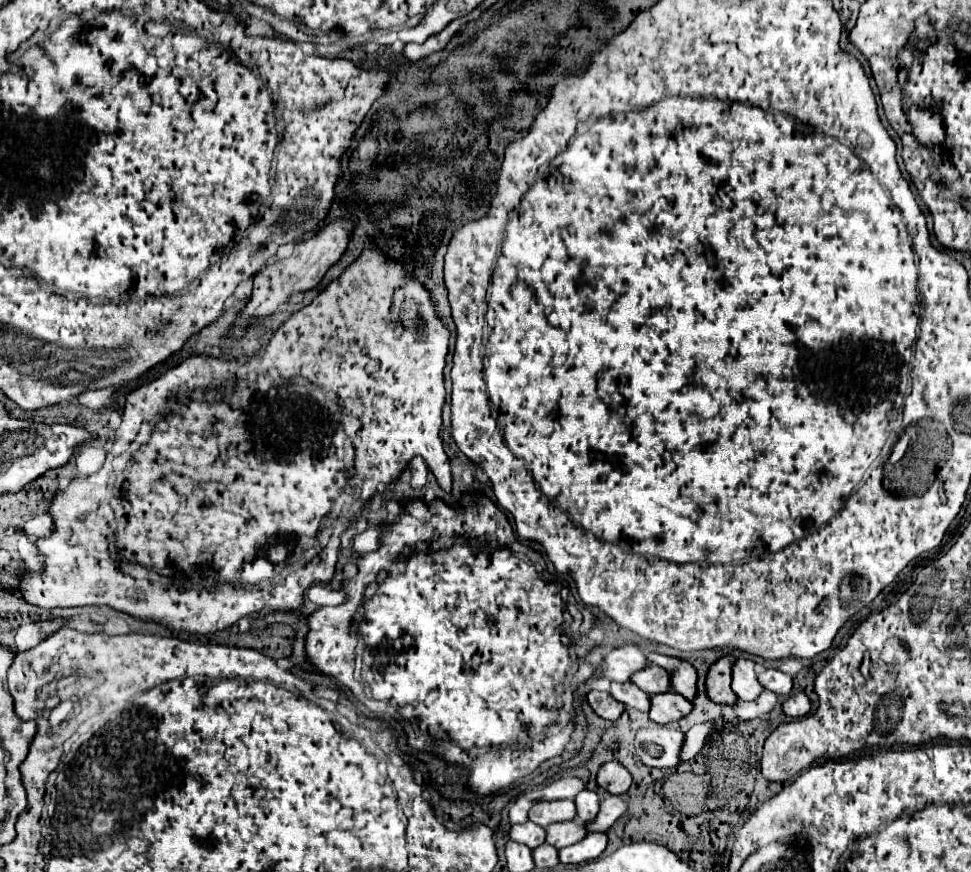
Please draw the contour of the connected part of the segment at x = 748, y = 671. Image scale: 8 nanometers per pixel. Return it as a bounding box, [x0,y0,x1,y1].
[733,659,763,701]

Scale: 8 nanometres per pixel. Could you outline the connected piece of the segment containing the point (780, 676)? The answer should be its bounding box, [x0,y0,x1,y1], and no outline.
[759,669,793,697]

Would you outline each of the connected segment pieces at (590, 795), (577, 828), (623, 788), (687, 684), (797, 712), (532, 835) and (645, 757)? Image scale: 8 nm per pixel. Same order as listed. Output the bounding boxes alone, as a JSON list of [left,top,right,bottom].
[[575,791,599,823],[547,821,587,849],[597,761,633,795],[647,653,697,701],[783,693,811,717],[509,821,545,849],[635,727,685,767]]

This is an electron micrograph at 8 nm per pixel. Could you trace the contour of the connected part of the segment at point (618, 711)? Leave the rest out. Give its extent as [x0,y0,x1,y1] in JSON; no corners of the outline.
[587,691,625,721]

